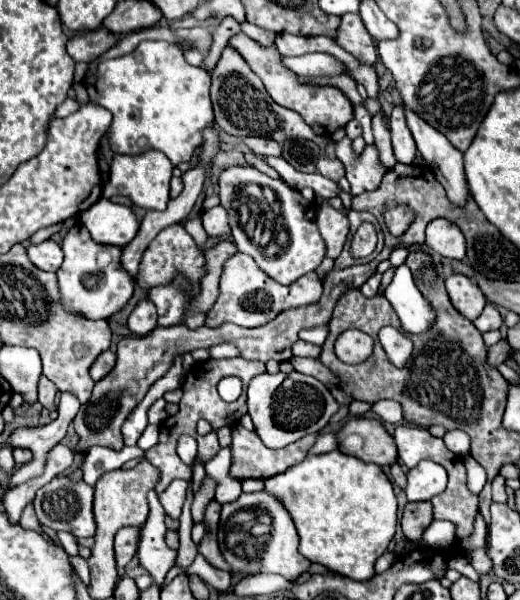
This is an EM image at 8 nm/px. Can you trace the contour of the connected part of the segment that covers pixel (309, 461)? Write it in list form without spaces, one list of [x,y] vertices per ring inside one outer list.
[[[333,450],[333,452],[327,452],[327,454],[317,454],[317,456],[307,456],[301,464],[285,470],[283,474],[277,474],[275,478],[267,478],[265,480],[265,488],[267,492],[273,492],[275,496],[281,498],[281,502],[285,502],[289,514],[293,514],[291,518],[295,520],[295,526],[297,526],[297,532],[299,532],[299,552],[309,560],[309,562],[317,562],[321,566],[325,566],[327,570],[331,572],[337,572],[341,576],[347,576],[351,580],[369,580],[373,574],[375,574],[375,562],[377,558],[387,550],[393,534],[395,534],[395,526],[397,526],[397,498],[395,498],[395,492],[393,492],[393,484],[389,482],[387,474],[381,470],[381,466],[377,464],[365,464],[363,460],[355,458],[355,456],[347,456],[339,450]]]

